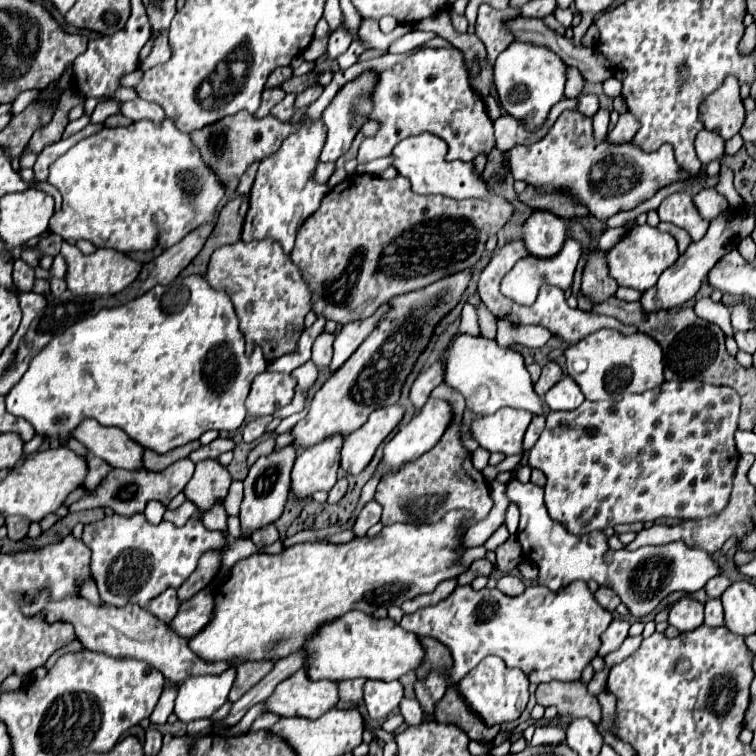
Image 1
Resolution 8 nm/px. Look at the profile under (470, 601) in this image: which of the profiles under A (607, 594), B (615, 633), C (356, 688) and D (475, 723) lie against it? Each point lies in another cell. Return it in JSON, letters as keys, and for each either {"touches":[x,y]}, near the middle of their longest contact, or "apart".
{"A":{"touches":[599,604]},"B":{"touches":[602,634]},"C":"apart","D":{"touches":[435,709]}}

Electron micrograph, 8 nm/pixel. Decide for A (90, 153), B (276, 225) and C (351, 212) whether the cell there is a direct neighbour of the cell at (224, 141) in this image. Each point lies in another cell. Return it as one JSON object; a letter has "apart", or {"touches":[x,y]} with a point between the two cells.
{"A":{"touches":[208,166]},"B":{"touches":[281,143]},"C":"apart"}

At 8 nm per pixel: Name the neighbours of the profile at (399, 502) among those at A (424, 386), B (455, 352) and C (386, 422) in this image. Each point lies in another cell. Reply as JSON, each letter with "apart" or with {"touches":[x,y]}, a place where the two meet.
{"A":{"touches":[434,388]},"B":{"touches":[459,393]},"C":"apart"}

